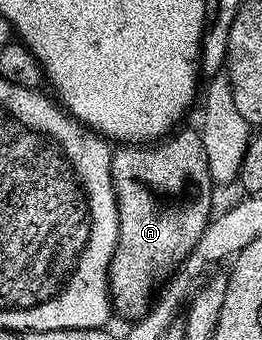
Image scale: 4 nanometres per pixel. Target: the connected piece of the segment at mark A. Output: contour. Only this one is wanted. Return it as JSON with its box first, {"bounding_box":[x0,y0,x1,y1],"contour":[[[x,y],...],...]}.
{"bounding_box":[107,128,213,320],"contour":[[[179,128],[170,136],[156,141],[154,144],[123,144],[118,147],[111,155],[111,179],[115,185],[115,199],[119,209],[119,235],[117,236],[117,248],[113,252],[111,267],[107,273],[107,283],[111,289],[111,304],[116,315],[129,320],[138,320],[143,318],[153,303],[161,283],[171,277],[173,273],[182,265],[184,260],[191,252],[194,246],[203,235],[203,229],[207,227],[209,219],[212,217],[211,210],[211,188],[213,181],[210,176],[209,160],[206,159],[205,144],[202,143],[202,136],[198,129],[183,130]]]}

